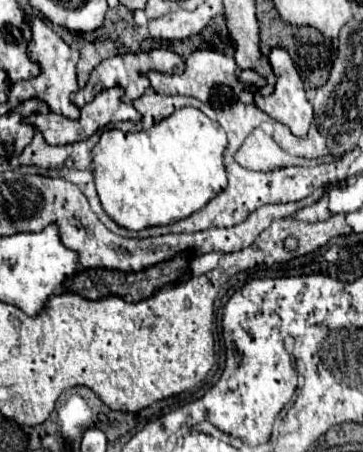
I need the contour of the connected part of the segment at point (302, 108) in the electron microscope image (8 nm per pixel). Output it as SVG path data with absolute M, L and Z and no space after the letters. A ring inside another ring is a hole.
M273 48L269 54L269 64L273 66L273 72L277 76L275 82L275 90L269 96L262 96L258 90L254 92L254 102L259 106L265 114L269 114L271 118L275 118L277 122L285 124L295 136L303 138L307 136L307 128L313 120L313 106L309 104L309 100L305 98L305 90L303 90L303 82L295 70L295 64L291 60L291 56L283 50L283 48Z

